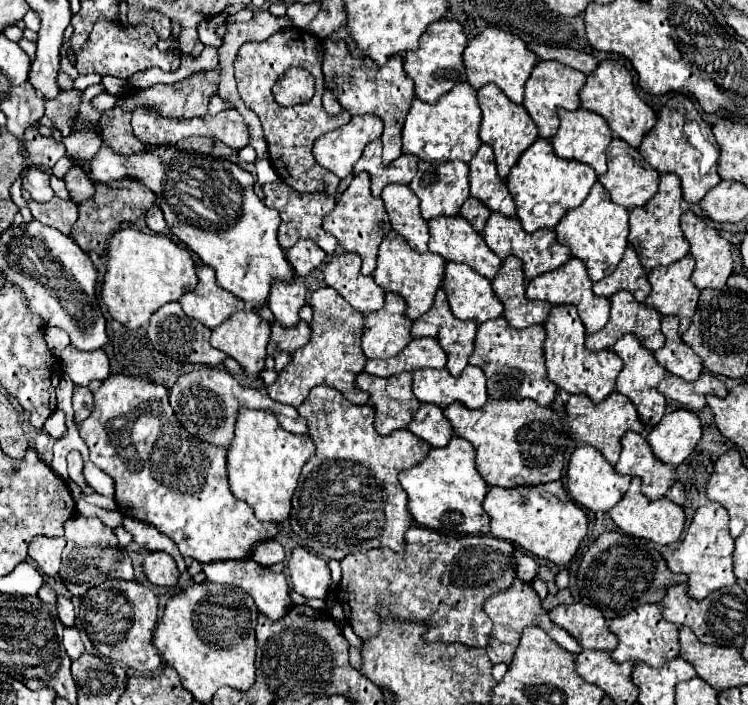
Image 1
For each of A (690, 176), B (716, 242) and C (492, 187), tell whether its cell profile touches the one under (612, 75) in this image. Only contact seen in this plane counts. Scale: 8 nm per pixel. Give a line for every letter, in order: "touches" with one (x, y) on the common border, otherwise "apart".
A: touches (649, 131)
B: apart
C: apart

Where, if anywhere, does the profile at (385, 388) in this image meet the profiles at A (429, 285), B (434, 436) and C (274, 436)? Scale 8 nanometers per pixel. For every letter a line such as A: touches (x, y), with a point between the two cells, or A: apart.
A: apart
B: touches (413, 415)
C: apart

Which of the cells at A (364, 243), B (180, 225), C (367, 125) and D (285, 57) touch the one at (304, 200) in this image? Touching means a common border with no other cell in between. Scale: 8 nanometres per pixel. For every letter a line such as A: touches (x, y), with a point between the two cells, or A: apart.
A: touches (325, 229)
B: touches (278, 226)
C: apart
D: touches (306, 192)

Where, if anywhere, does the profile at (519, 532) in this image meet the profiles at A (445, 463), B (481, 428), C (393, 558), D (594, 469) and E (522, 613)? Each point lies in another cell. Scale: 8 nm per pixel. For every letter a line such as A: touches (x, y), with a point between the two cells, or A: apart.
A: touches (485, 510)
B: touches (523, 485)
C: touches (501, 538)
D: touches (572, 498)
E: apart

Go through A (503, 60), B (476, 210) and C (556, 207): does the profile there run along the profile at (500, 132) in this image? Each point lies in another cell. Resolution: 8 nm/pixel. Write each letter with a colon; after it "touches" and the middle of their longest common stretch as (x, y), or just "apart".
A: touches (500, 90)
B: apart
C: touches (519, 157)

